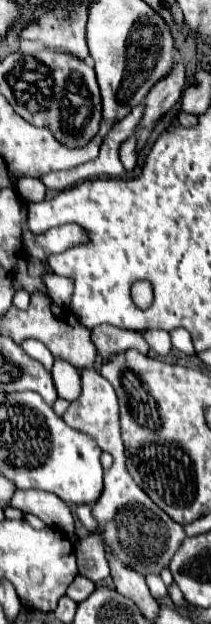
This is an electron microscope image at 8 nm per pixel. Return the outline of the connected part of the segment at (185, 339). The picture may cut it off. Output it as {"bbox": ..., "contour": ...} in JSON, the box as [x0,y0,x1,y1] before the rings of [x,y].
{"bbox":[170,327,194,355],"contour":[[[184,327],[172,329],[172,331],[170,331],[170,337],[172,337],[172,345],[174,345],[178,351],[182,351],[182,353],[186,353],[186,355],[192,355],[192,353],[194,353],[190,333],[188,333]]]}

